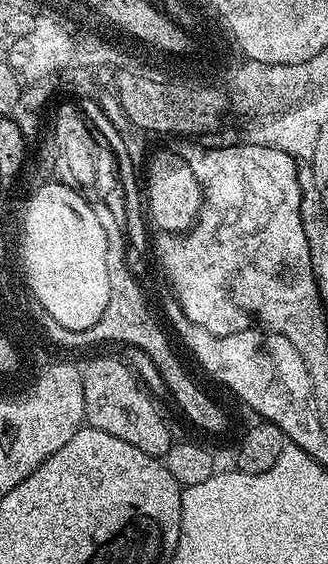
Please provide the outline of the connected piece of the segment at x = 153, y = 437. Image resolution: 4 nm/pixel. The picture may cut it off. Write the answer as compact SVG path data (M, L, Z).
M97 357L87 362L81 369L81 382L85 404L84 424L88 428L107 431L107 435L115 435L115 439L123 439L123 443L131 443L131 447L139 447L139 451L147 451L147 455L165 458L174 443L175 434L161 418L148 391L137 382L136 375L119 358Z

